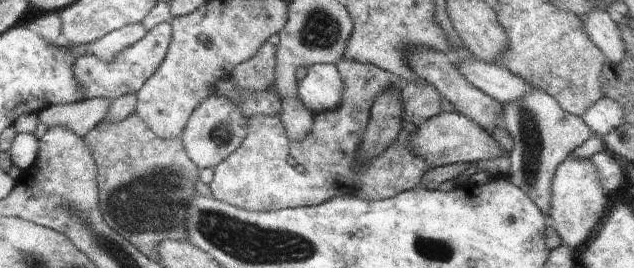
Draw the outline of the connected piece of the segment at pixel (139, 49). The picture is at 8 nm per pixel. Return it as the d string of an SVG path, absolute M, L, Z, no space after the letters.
M169 22L160 23L139 40L135 45L123 49L111 63L103 63L95 55L80 55L73 67L73 75L79 81L81 91L85 93L85 100L94 98L108 98L114 100L125 93L137 93L145 81L159 69L165 59L171 43L171 25Z

